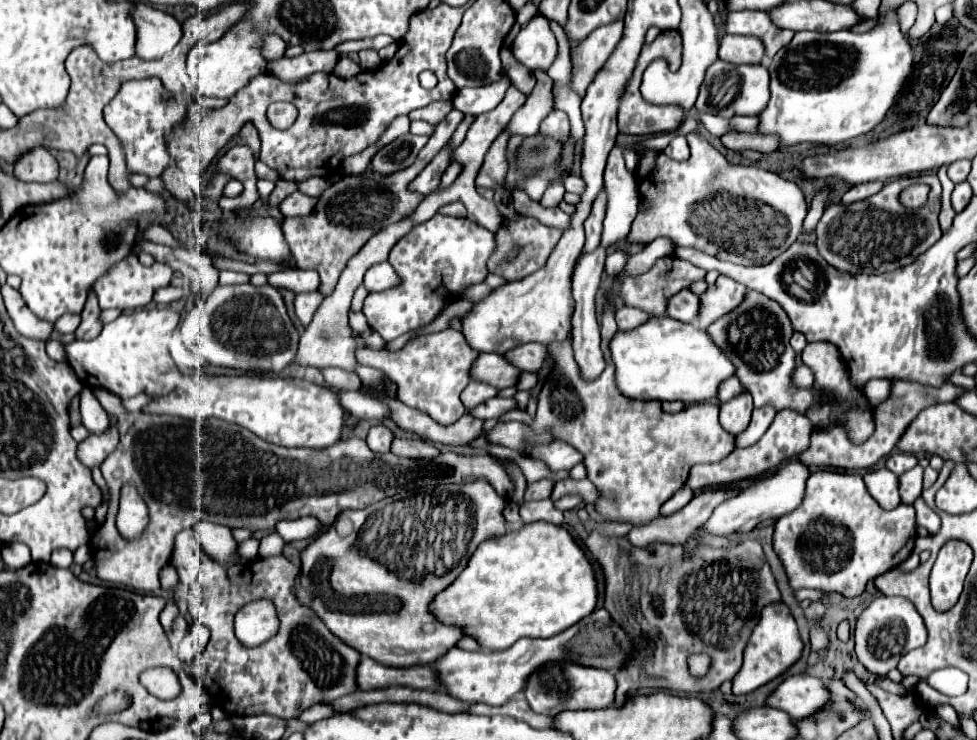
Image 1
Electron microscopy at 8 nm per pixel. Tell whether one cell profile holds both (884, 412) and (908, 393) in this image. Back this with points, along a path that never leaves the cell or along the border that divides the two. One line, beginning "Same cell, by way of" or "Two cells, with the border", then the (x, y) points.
Same cell, by way of (899, 403)

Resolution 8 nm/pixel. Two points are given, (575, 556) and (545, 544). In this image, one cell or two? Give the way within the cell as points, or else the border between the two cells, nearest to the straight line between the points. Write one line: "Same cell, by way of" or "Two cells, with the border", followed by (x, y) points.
Same cell, by way of (560, 561)

